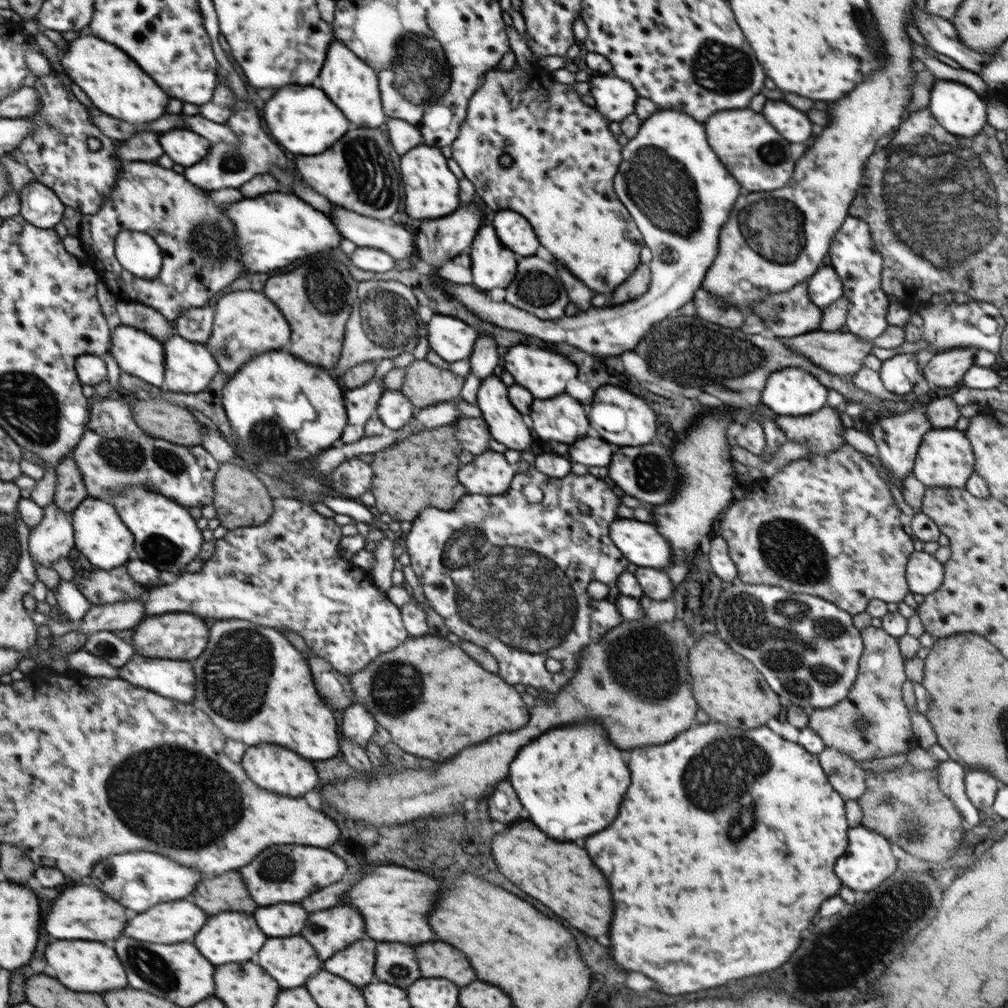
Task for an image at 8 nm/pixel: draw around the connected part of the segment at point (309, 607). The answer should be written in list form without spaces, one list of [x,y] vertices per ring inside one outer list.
[[[274,495],[273,505],[273,512],[265,523],[253,527],[245,526],[227,529],[226,534],[222,538],[213,541],[214,553],[210,556],[209,560],[200,564],[191,572],[180,574],[179,577],[174,581],[171,581],[170,584],[150,588],[144,599],[144,604],[147,608],[145,618],[166,613],[189,612],[202,619],[215,618],[217,621],[240,618],[242,620],[248,620],[252,624],[259,624],[266,628],[275,628],[281,633],[291,630],[292,632],[296,632],[298,636],[301,636],[306,641],[311,652],[315,652],[318,656],[327,660],[334,670],[337,670],[344,675],[356,674],[358,671],[364,670],[382,653],[390,652],[397,646],[400,646],[403,642],[406,642],[410,634],[404,626],[400,608],[395,604],[392,604],[387,593],[383,593],[380,589],[376,588],[376,582],[370,579],[370,572],[365,571],[351,561],[345,560],[338,555],[338,542],[340,542],[340,538],[343,536],[341,526],[333,518],[324,517],[322,514],[318,513],[312,504],[303,503],[300,499]]]

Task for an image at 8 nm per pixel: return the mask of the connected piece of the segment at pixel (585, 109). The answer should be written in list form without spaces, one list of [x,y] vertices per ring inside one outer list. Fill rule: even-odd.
[[[537,62],[529,71],[524,71],[516,63],[510,71],[501,71],[495,66],[484,74],[484,83],[471,96],[459,135],[451,144],[452,158],[474,184],[476,197],[485,203],[490,214],[500,210],[522,214],[532,224],[542,246],[548,248],[554,258],[580,278],[590,291],[595,294],[613,293],[641,263],[640,250],[645,246],[642,233],[624,203],[620,202],[613,185],[622,162],[622,145],[608,129],[609,122],[598,109],[585,105],[582,95],[571,84],[556,82],[548,69],[541,67],[540,92],[530,90],[530,84],[534,84],[534,78],[538,76],[536,67],[539,67]],[[526,98],[534,98],[540,106],[524,106]],[[502,154],[512,158],[512,165],[500,165]]]

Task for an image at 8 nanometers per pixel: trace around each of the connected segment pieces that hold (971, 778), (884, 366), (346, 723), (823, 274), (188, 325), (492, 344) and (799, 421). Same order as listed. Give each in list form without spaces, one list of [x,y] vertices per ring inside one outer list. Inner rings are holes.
[[[967,770],[965,774],[965,793],[979,810],[993,806],[1001,785],[995,776],[984,771]]]
[[[899,354],[881,362],[879,377],[888,392],[905,395],[915,388],[919,372],[916,357],[910,354]]]
[[[354,702],[344,712],[342,734],[365,749],[375,732],[376,724],[366,707]]]
[[[821,266],[807,281],[810,301],[821,310],[843,298],[842,280],[831,266]]]
[[[208,305],[190,308],[184,312],[176,322],[176,334],[192,343],[206,343],[209,341],[213,329],[212,316],[214,310]]]
[[[485,332],[478,333],[478,340],[476,340],[469,358],[471,364],[469,372],[478,378],[486,378],[493,374],[498,360],[500,360],[500,356],[495,338]]]
[[[824,405],[820,410],[805,416],[778,415],[774,423],[784,432],[787,440],[806,442],[809,456],[829,454],[845,445],[845,426],[840,413],[833,407]]]

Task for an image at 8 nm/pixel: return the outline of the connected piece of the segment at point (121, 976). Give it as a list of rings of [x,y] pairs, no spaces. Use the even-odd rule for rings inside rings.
[[[56,940],[46,948],[46,962],[54,970],[54,976],[66,984],[66,988],[74,988],[76,992],[106,992],[126,988],[126,970],[120,964],[116,952],[100,942],[88,940]]]

